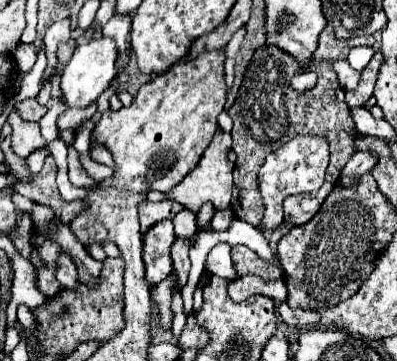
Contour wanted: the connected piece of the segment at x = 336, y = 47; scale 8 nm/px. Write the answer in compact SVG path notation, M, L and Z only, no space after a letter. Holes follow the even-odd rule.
M324 27L318 39L318 47L314 51L314 59L310 67L302 67L298 65L298 61L282 51L276 45L262 45L254 51L254 57L250 59L242 85L238 89L236 101L230 107L228 115L234 121L234 129L232 129L232 149L238 155L236 159L236 167L233 170L233 191L232 191L232 211L238 219L248 221L250 225L260 225L262 213L264 213L264 205L260 199L260 189L258 189L258 171L266 159L268 153L272 153L274 149L282 147L286 141L294 139L296 135L320 135L330 143L330 165L326 171L326 181L324 185L314 193L306 193L306 195L294 195L294 199L286 199L284 201L284 219L292 225L304 225L306 221L310 221L318 209L322 207L324 199L328 197L328 193L336 187L338 177L340 177L340 169L346 165L346 161L350 161L350 157L354 155L354 121L350 117L350 109L344 101L344 91L340 91L340 81L336 77L336 71L332 69L332 61L346 61L350 49L354 45L374 45L374 37L372 35L364 35L364 37L356 37L356 39L348 39L348 41L340 41L334 37L334 31L330 27ZM306 71L314 71L318 73L318 81L312 89L308 91L296 91L290 87L290 79L294 75L306 73Z

